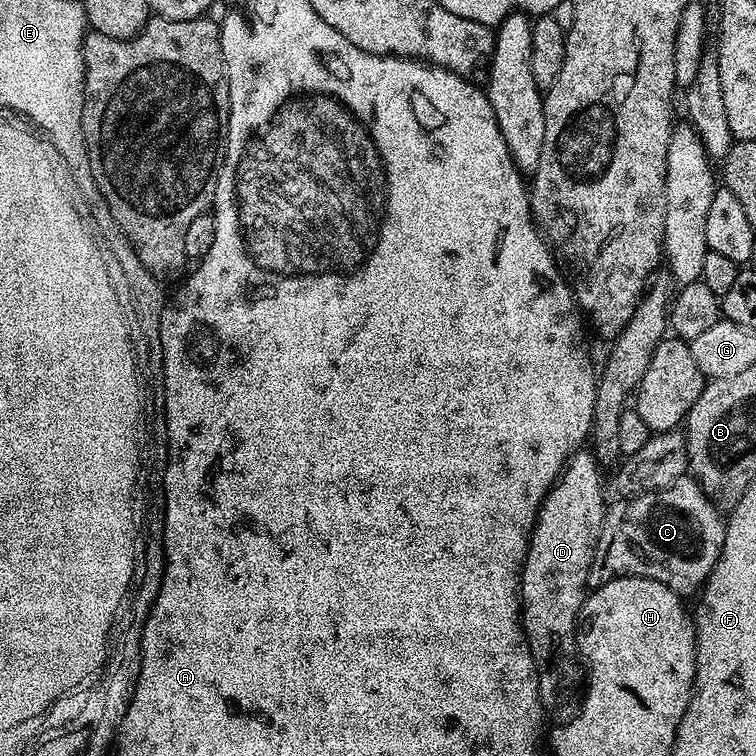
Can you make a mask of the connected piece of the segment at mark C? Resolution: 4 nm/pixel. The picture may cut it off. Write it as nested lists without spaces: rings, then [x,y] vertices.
[[[681,478],[660,492],[650,492],[635,497],[631,502],[620,504],[613,508],[611,505],[607,509],[604,528],[600,531],[598,546],[590,566],[589,585],[599,586],[619,576],[641,576],[654,582],[662,582],[662,586],[674,590],[682,598],[688,598],[691,592],[699,593],[722,554],[726,520],[721,509],[709,500],[695,479]]]

